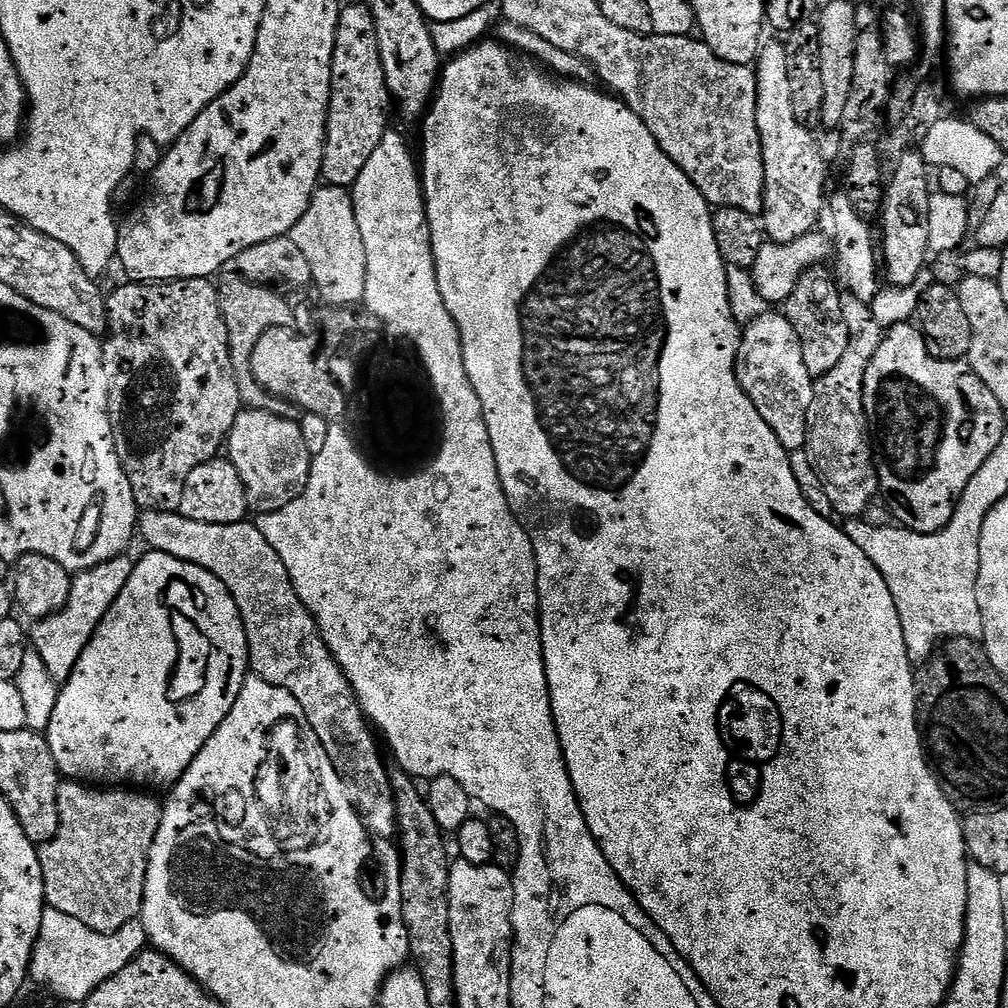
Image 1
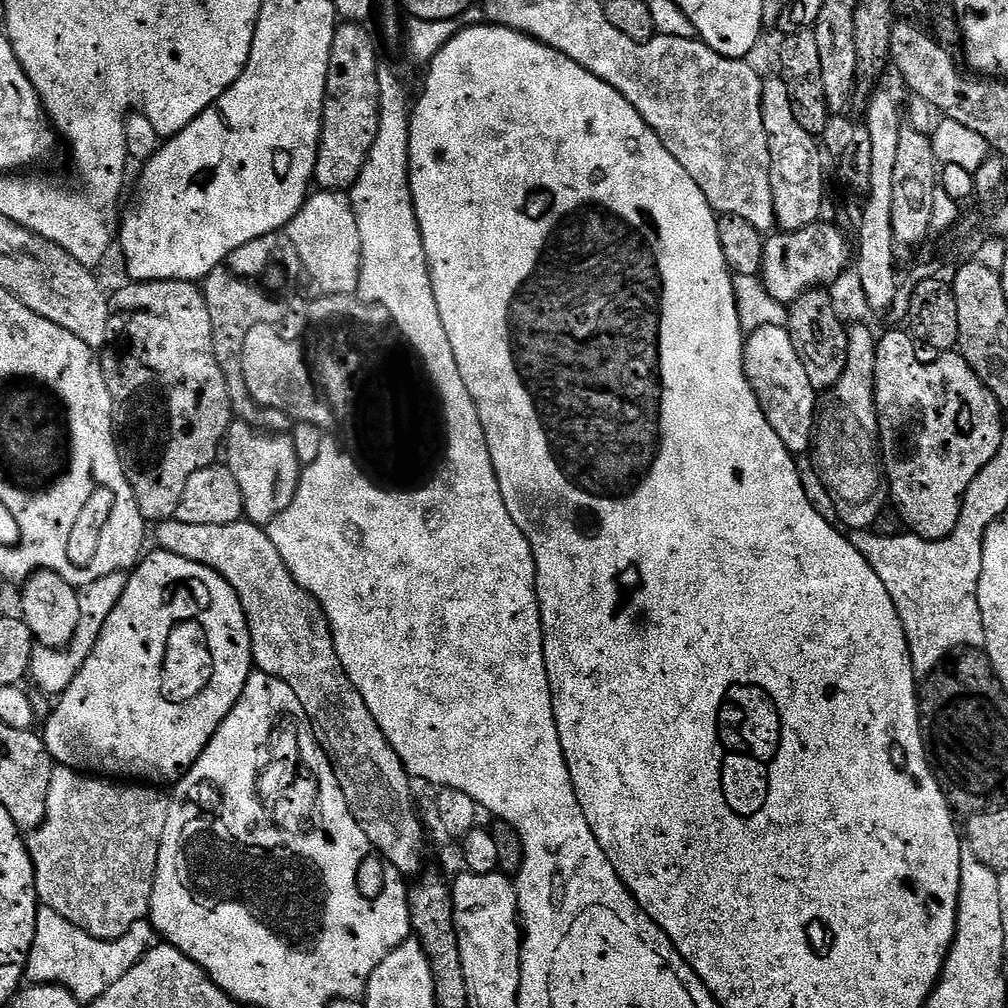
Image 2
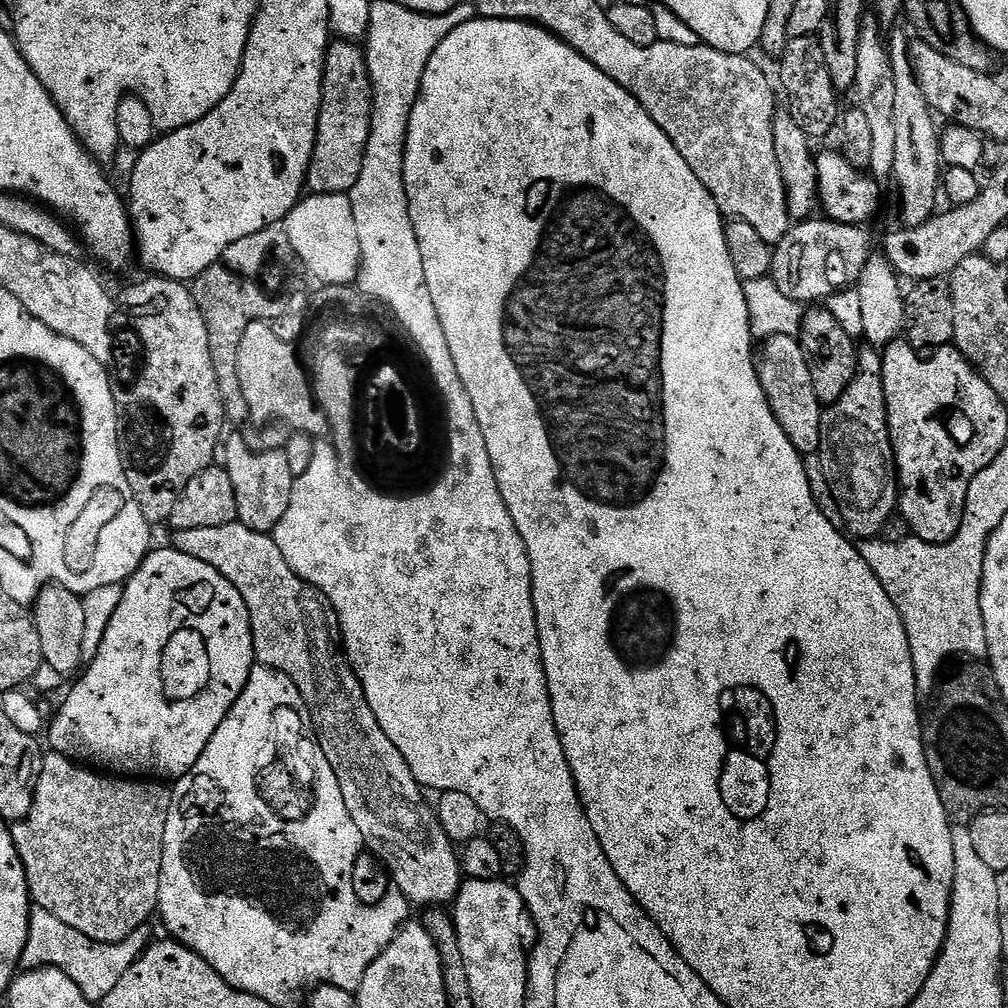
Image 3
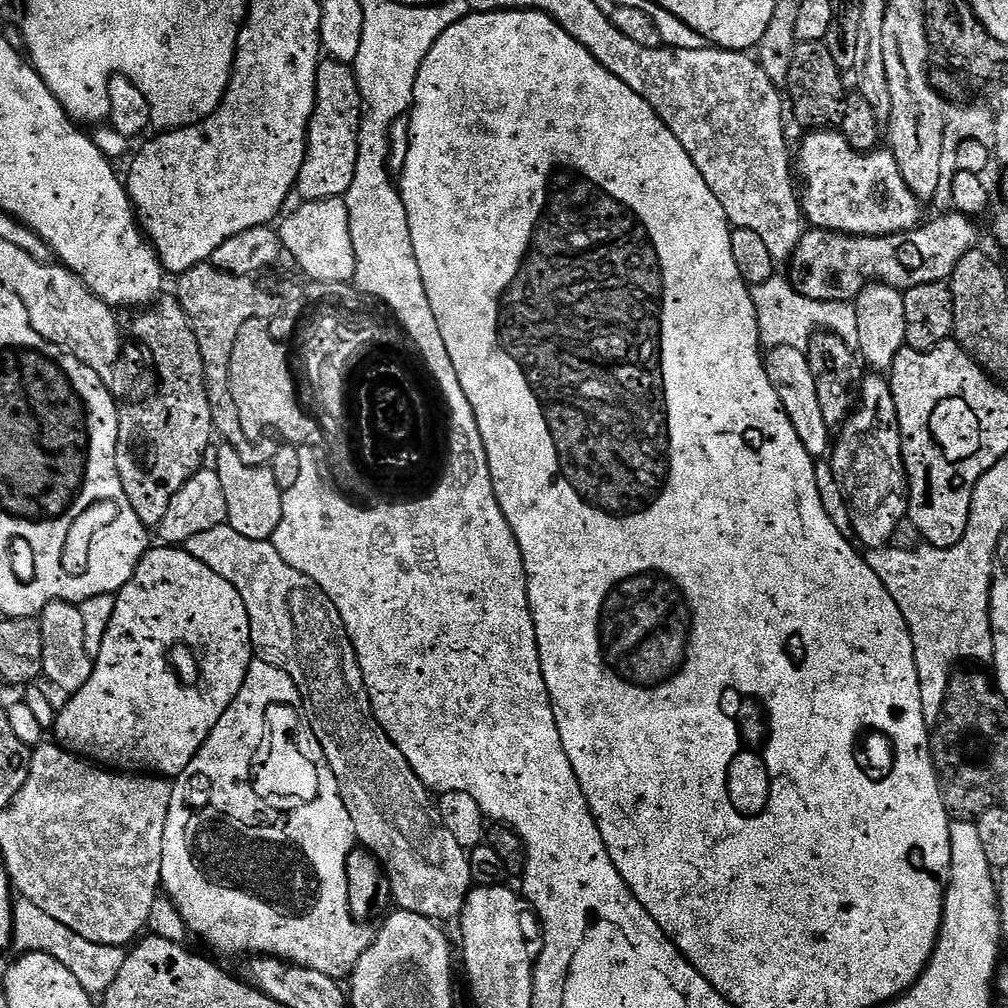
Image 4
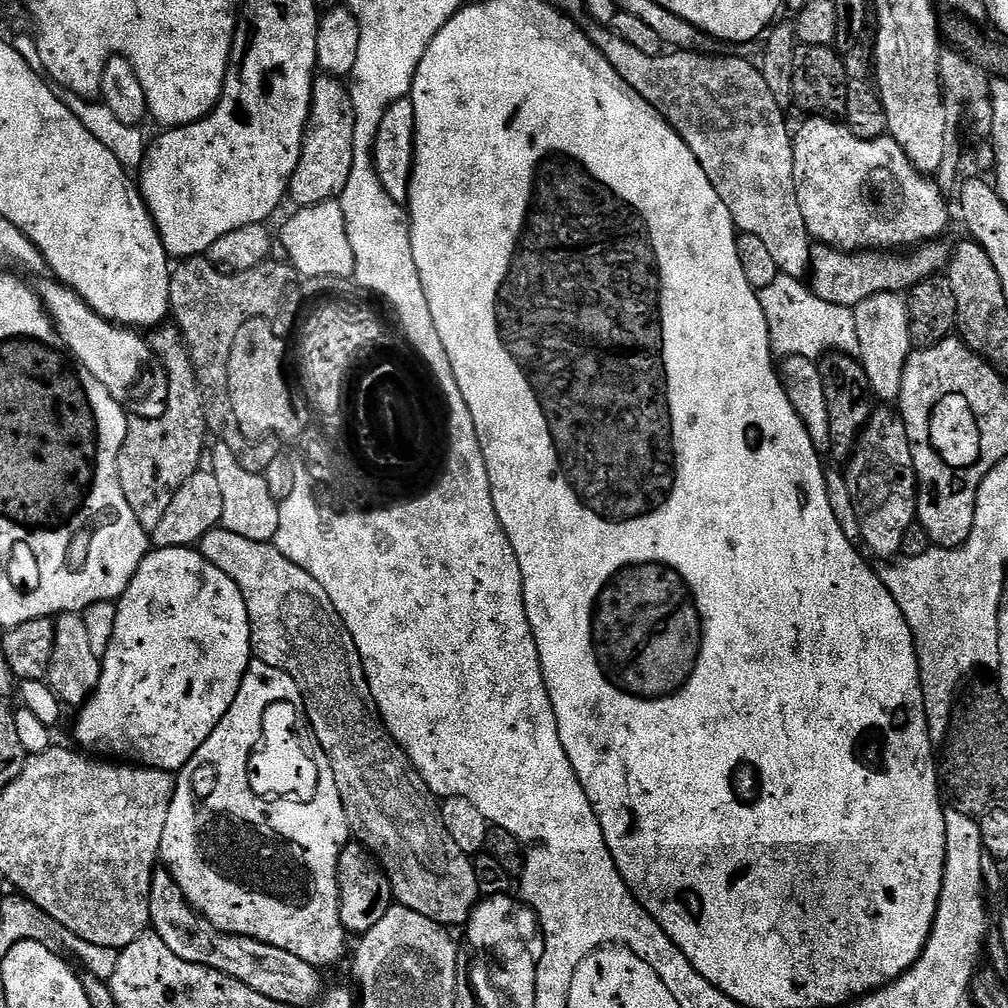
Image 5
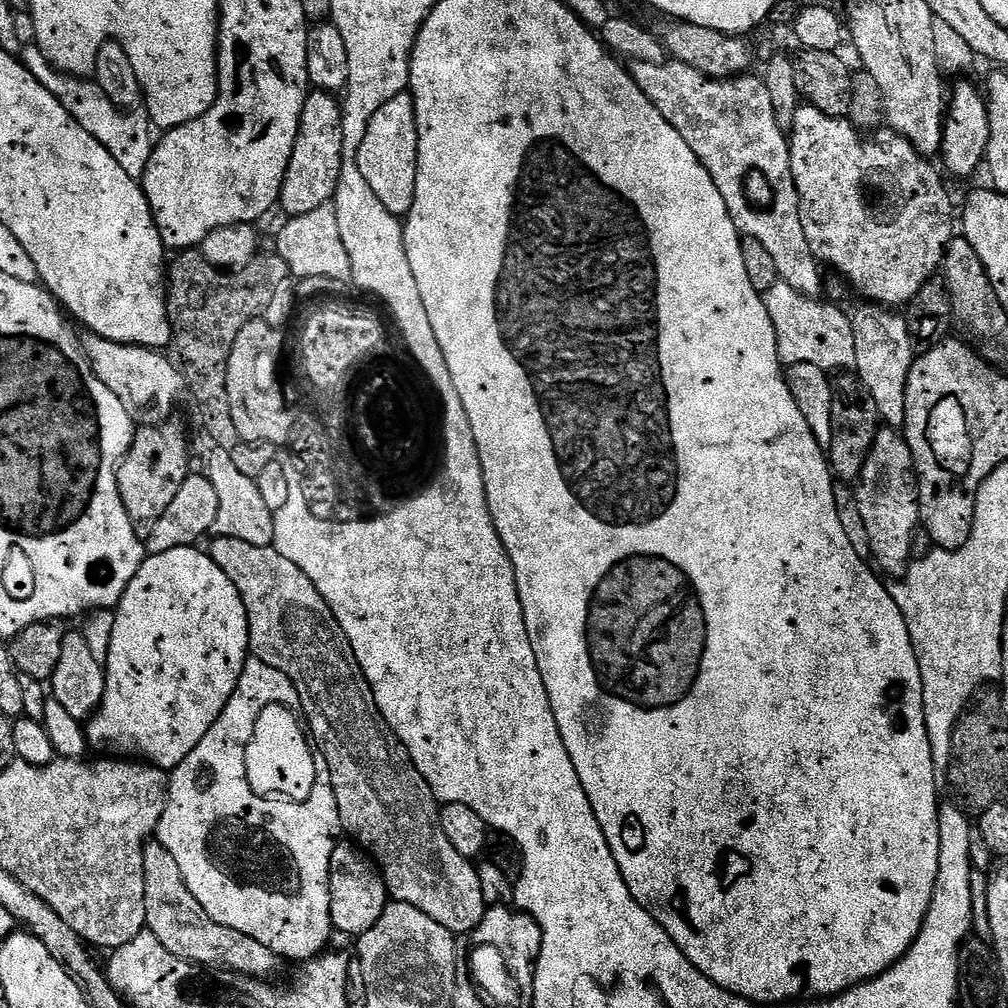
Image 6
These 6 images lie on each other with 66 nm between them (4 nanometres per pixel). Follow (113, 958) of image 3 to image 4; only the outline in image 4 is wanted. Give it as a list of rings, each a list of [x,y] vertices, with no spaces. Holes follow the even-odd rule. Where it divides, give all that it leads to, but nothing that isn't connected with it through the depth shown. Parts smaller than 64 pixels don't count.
[[[23,898],[17,899],[12,905],[12,942],[11,951],[16,954],[26,952],[41,952],[50,954],[90,994],[103,994],[107,992],[108,987],[118,978],[118,973],[122,970],[122,962],[126,962],[128,952],[119,944],[99,944],[98,942],[89,942],[87,938],[82,938],[82,934],[74,934],[70,926],[63,922],[58,922],[58,918],[50,918],[46,910],[34,906],[34,902]]]

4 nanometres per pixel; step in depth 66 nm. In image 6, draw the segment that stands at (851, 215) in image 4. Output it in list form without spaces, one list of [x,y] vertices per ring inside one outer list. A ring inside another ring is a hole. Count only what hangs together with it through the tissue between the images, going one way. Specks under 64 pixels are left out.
[[[801,103],[800,109],[794,114],[794,126],[788,141],[790,150],[790,166],[794,174],[794,182],[800,199],[800,217],[802,218],[802,230],[806,230],[806,242],[810,242],[810,250],[816,255],[821,265],[833,268],[848,284],[861,296],[861,301],[871,302],[877,306],[883,306],[893,310],[906,306],[922,290],[926,281],[933,279],[941,271],[944,255],[948,249],[948,243],[954,239],[952,232],[952,200],[948,197],[948,188],[940,177],[941,169],[932,165],[933,161],[923,156],[904,136],[899,136],[891,128],[885,126],[877,131],[867,134],[855,128],[852,121],[839,116],[827,116],[822,114],[814,106]]]

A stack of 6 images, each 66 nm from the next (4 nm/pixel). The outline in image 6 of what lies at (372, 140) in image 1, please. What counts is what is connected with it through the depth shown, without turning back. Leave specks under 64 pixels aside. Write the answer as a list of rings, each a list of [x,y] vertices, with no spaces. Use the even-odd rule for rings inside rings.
[[[309,91],[302,106],[302,118],[298,138],[294,142],[294,154],[290,154],[290,166],[286,166],[286,178],[282,182],[278,201],[279,211],[284,211],[285,217],[310,214],[310,210],[318,210],[318,206],[333,203],[342,174],[342,162],[345,159],[343,117],[344,109],[341,101],[333,93]]]

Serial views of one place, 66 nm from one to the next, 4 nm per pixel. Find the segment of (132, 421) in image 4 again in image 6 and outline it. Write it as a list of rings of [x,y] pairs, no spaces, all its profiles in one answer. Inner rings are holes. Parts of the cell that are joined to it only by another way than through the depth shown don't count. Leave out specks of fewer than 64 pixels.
[[[156,422],[153,428],[135,429],[132,445],[124,455],[124,461],[116,469],[118,494],[122,498],[122,506],[126,506],[126,514],[136,527],[137,536],[147,537],[149,530],[162,518],[162,513],[174,502],[178,490],[182,490],[182,482],[190,475],[188,468],[188,436],[180,424],[172,422]]]

